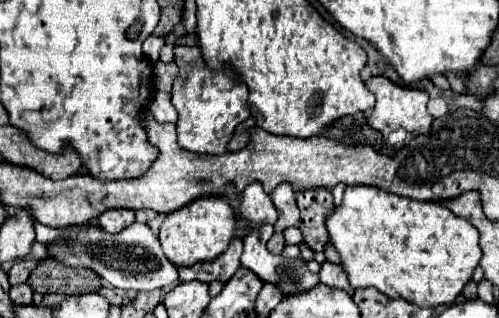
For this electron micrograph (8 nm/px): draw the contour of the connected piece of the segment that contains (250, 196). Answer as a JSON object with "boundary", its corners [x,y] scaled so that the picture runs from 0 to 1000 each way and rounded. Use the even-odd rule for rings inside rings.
{"boundary":[[[507,572],[487,597],[487,635],[479,648],[479,679],[503,704],[547,704],[555,692],[555,660],[543,616],[527,597],[523,572]]]}

